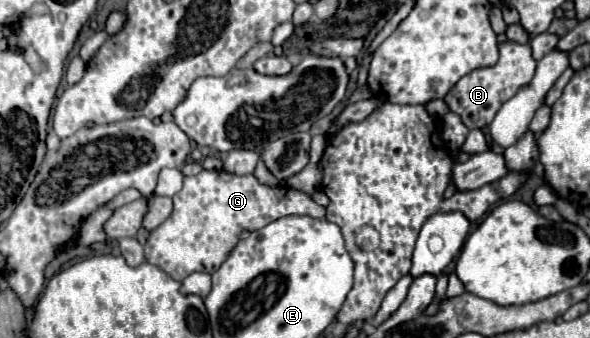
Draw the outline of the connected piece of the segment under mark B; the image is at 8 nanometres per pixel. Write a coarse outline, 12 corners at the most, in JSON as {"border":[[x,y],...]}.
{"border":[[499,44],[499,62],[463,76],[445,104],[485,128],[533,78],[529,44]]}

